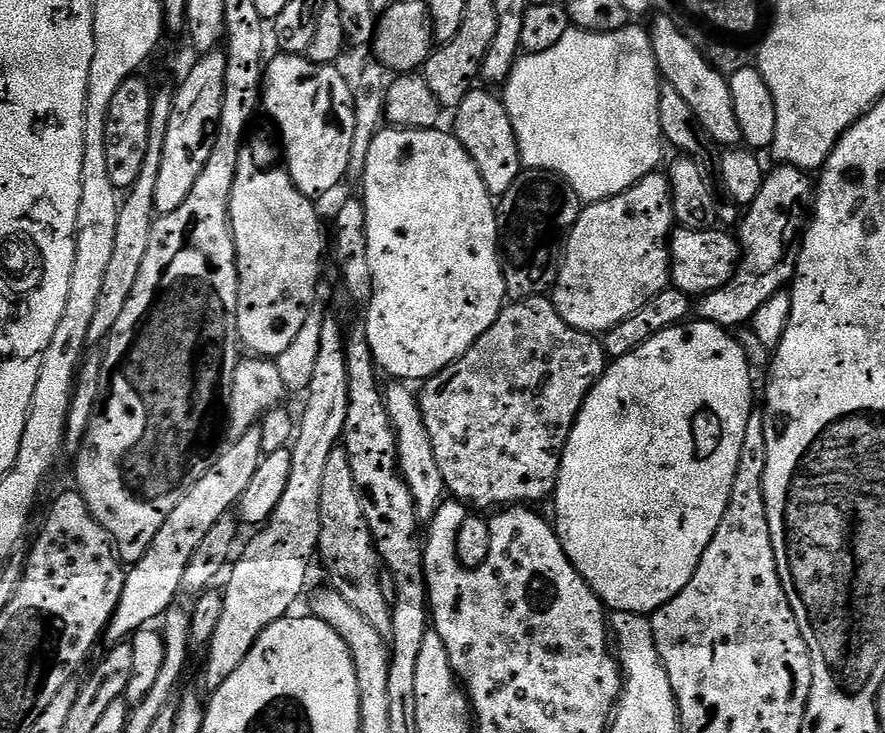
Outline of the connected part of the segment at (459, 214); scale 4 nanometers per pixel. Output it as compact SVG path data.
M381 127L376 137L370 142L370 154L367 155L366 166L362 170L364 176L364 193L362 199L366 210L366 238L370 254L370 270L372 271L372 298L366 305L368 321L362 324L370 342L372 357L377 365L384 368L400 382L423 382L431 376L437 376L446 366L450 366L459 356L466 354L490 326L498 318L498 314L506 307L504 290L504 266L500 255L500 222L498 208L494 198L486 190L486 182L482 182L482 174L478 174L478 166L466 154L466 150L456 141L451 131L429 130L426 128L394 128Z

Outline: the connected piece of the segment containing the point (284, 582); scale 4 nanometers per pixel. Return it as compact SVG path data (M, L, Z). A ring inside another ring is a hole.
M331 314L325 315L314 378L310 378L304 413L298 416L298 427L290 445L290 482L286 482L286 494L282 494L282 502L278 502L267 524L257 531L260 533L245 546L240 561L238 556L227 573L228 585L222 588L222 618L218 618L218 630L214 630L214 638L210 638L206 649L205 693L219 690L222 682L226 682L226 678L230 678L230 674L246 662L246 654L254 650L254 642L262 638L271 624L289 615L295 609L292 607L296 599L304 592L308 567L312 560L314 564L320 546L322 473L326 471L330 454L341 443L350 410L347 346L348 337L343 322Z

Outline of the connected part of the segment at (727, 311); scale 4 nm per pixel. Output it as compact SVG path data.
M780 164L764 177L762 190L758 198L747 209L748 217L738 224L738 239L741 258L734 278L713 292L699 297L694 312L697 317L720 328L739 329L747 325L753 314L774 294L785 291L796 278L796 267L800 257L800 248L804 244L804 234L814 211L816 190L814 180L803 168L789 164Z

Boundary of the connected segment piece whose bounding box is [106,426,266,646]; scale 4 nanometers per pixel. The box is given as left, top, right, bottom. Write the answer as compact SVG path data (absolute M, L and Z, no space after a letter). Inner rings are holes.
M257 426L246 430L240 440L233 440L221 451L217 460L194 482L190 494L174 506L170 518L154 534L154 542L150 542L150 550L137 564L127 569L122 598L118 598L118 606L110 618L106 629L108 644L123 644L141 628L159 621L167 608L177 603L182 592L182 578L186 574L186 566L190 566L190 554L206 538L206 533L214 527L218 518L229 515L239 505L246 486L250 486L250 478L258 474L260 462L266 453L262 450L262 430Z

